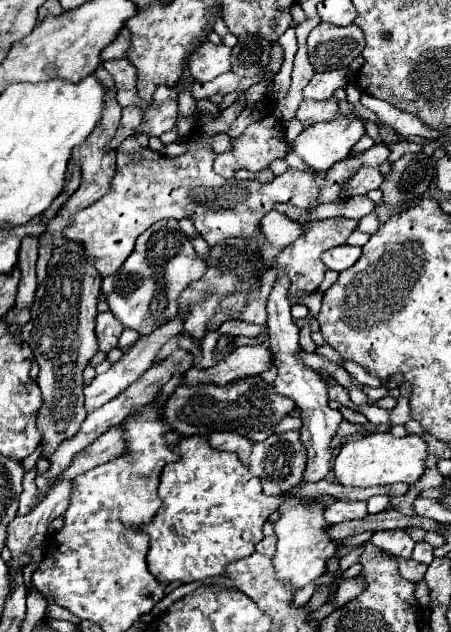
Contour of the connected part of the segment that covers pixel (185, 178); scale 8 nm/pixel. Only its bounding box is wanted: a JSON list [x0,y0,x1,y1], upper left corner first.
[64,126,390,278]

